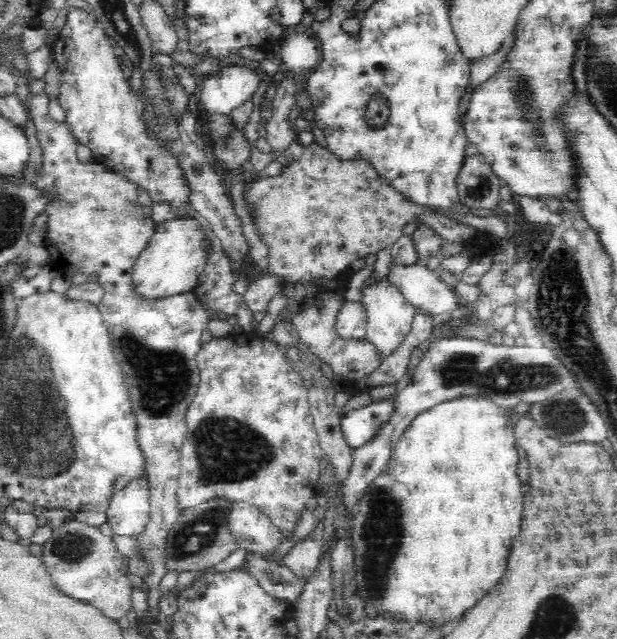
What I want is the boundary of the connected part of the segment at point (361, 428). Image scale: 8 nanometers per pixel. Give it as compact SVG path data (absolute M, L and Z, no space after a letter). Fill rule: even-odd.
M395 399L376 400L370 404L348 412L341 418L341 430L352 450L372 441L376 434L393 417Z

